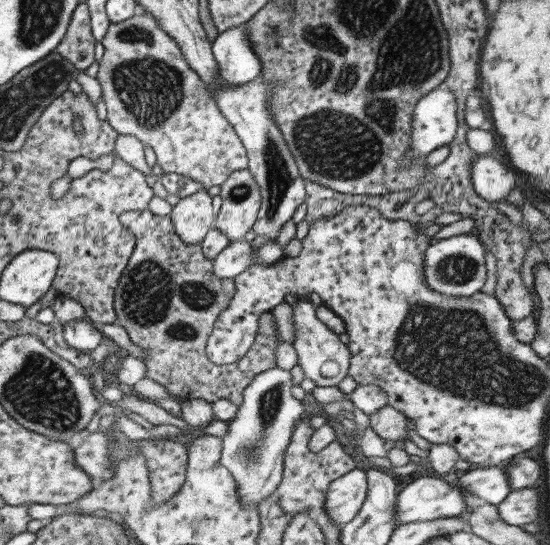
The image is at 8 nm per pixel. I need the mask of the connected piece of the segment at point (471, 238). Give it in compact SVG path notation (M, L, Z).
M466 233L436 241L423 253L423 280L430 290L442 295L470 296L478 293L484 285L484 248L476 235Z

